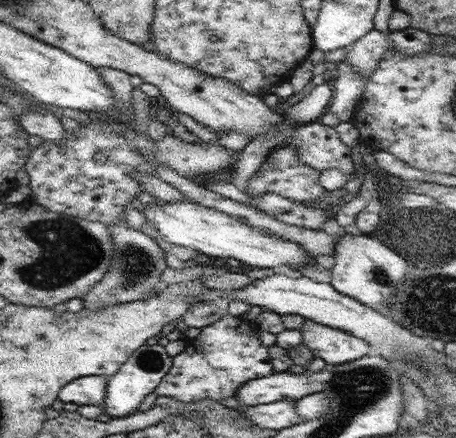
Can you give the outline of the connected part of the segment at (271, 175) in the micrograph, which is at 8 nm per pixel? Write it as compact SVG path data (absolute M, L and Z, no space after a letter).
M283 146L279 150L275 150L273 154L267 156L267 160L257 168L257 172L249 178L249 186L247 186L247 194L255 200L259 200L261 196L265 196L267 192L279 194L287 200L293 202L303 202L303 204L319 204L321 200L327 198L327 192L321 188L319 184L319 174L315 168L301 164L297 158L297 150L293 146Z

